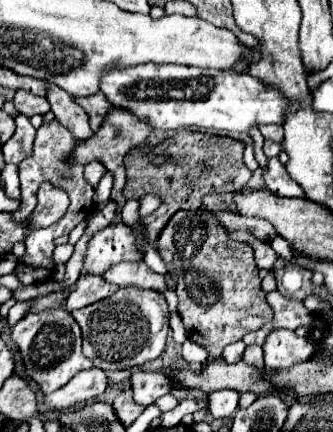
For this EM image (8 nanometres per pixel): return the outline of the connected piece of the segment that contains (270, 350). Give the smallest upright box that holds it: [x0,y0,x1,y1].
[263,330,317,370]

